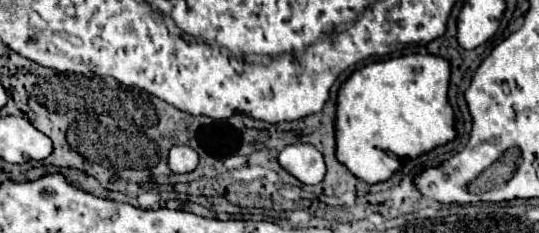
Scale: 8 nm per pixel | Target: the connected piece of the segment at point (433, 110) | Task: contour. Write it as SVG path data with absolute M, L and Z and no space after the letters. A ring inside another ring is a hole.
M402 55L384 61L374 61L356 69L340 87L336 103L336 157L350 169L350 173L366 183L380 183L392 177L400 169L402 159L414 159L438 145L444 145L456 137L454 113L448 105L448 81L450 65L442 57L434 55Z

